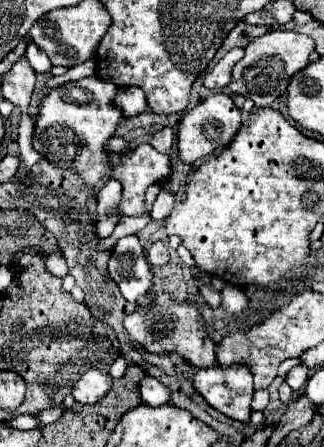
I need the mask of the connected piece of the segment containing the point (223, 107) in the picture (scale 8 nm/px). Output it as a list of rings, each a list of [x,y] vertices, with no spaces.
[[[214,94],[200,104],[196,104],[188,114],[182,116],[178,124],[178,150],[180,150],[180,160],[186,164],[192,164],[214,150],[226,148],[232,138],[236,136],[240,128],[240,108],[234,104],[234,100],[228,94]]]

